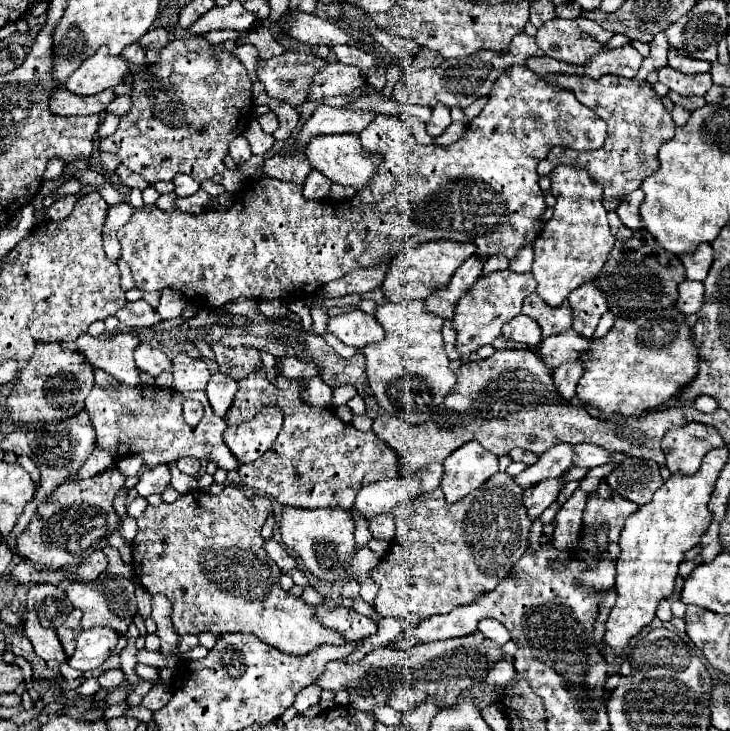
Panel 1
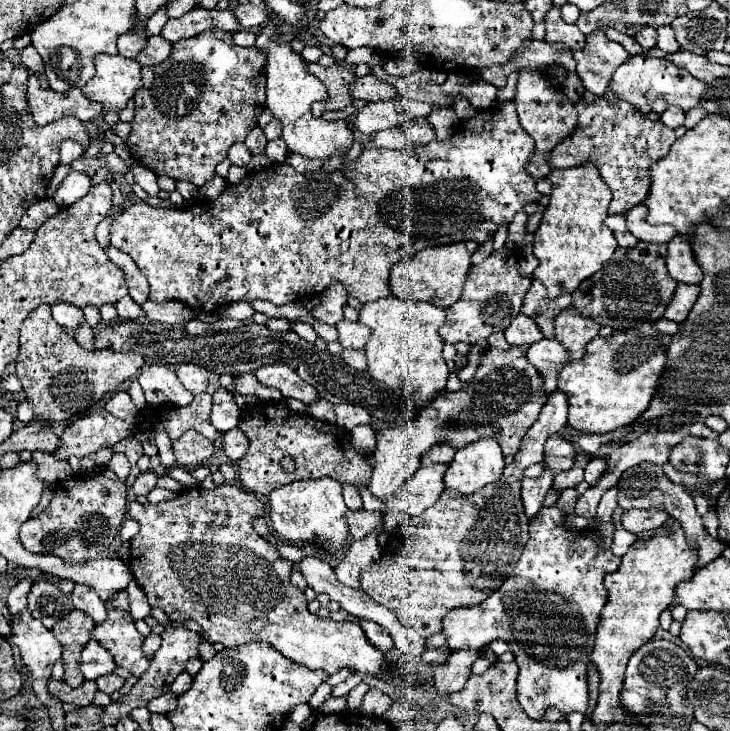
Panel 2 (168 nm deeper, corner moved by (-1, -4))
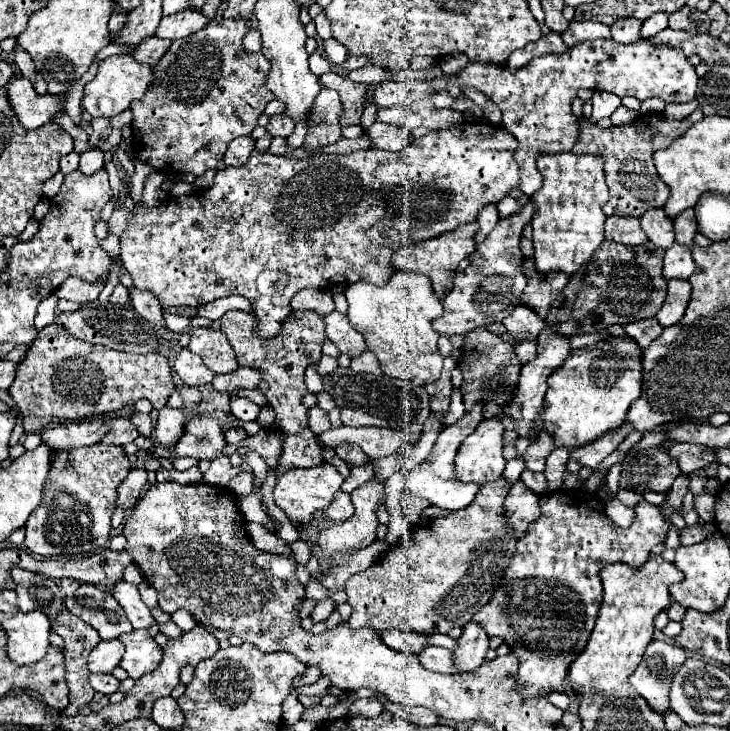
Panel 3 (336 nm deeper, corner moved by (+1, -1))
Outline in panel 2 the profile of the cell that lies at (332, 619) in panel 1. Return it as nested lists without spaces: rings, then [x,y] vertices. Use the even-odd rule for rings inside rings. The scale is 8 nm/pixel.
[[[361,620],[361,628],[375,648],[379,648],[383,652],[389,652],[389,650],[395,648],[393,638],[387,634],[387,630],[383,630],[383,626],[379,626],[375,622],[369,622],[369,620]]]

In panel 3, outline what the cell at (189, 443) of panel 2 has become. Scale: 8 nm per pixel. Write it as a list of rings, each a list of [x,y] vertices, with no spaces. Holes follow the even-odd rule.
[[[163,407],[159,411],[159,419],[157,419],[157,425],[155,425],[155,437],[161,445],[169,447],[169,445],[175,445],[181,435],[185,431],[185,417],[179,409],[169,409],[169,407]]]

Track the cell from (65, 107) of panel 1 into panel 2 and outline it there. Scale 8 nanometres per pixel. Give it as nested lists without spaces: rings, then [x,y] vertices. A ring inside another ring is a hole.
[[[29,74],[27,104],[29,104],[29,112],[35,124],[39,126],[55,122],[63,116],[75,116],[81,122],[85,122],[103,112],[103,106],[85,98],[79,88],[71,88],[63,94],[57,94],[53,90],[41,90],[39,76],[35,74]]]

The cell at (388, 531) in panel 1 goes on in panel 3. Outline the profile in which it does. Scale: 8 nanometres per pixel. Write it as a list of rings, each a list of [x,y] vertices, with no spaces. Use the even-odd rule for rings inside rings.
[[[337,491],[333,503],[329,505],[329,511],[317,513],[317,519],[319,519],[321,515],[323,515],[323,517],[329,517],[329,519],[335,521],[335,523],[343,523],[343,521],[351,519],[351,517],[353,517],[353,503],[351,503],[351,499],[349,499],[349,493]]]

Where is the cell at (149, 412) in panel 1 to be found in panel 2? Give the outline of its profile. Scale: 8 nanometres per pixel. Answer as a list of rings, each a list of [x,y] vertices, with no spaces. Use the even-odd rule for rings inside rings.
[[[199,394],[189,406],[177,408],[157,408],[155,418],[157,422],[165,424],[165,430],[171,440],[177,440],[183,432],[195,428],[199,434],[203,434],[209,440],[217,440],[221,436],[219,430],[215,430],[209,422],[209,412],[211,412],[211,396],[209,394]]]

